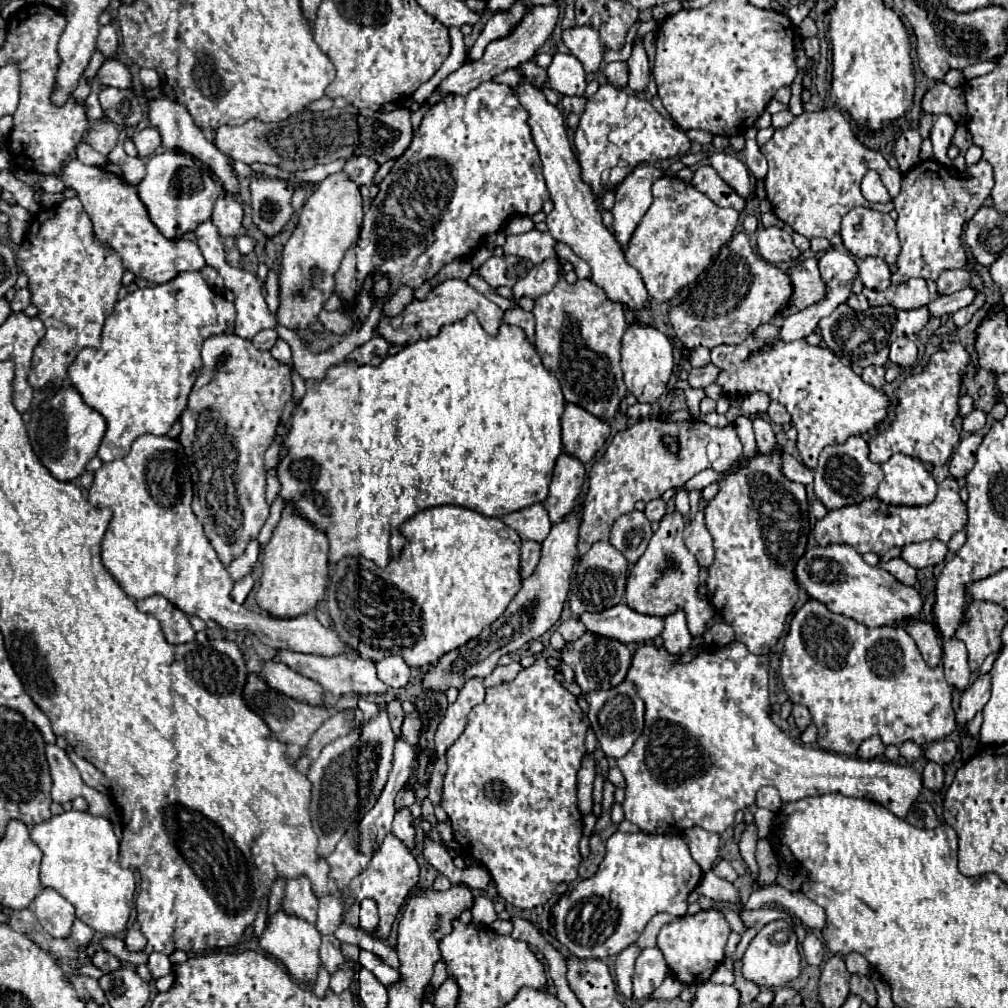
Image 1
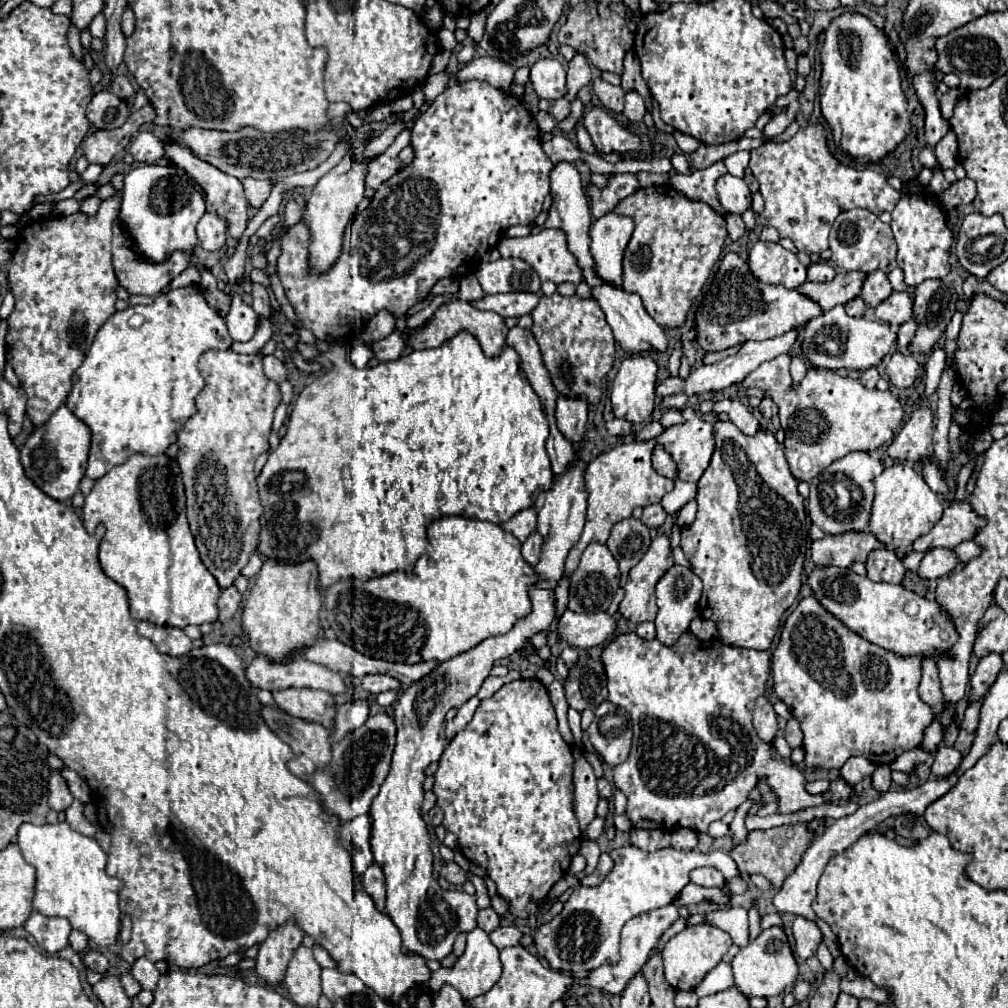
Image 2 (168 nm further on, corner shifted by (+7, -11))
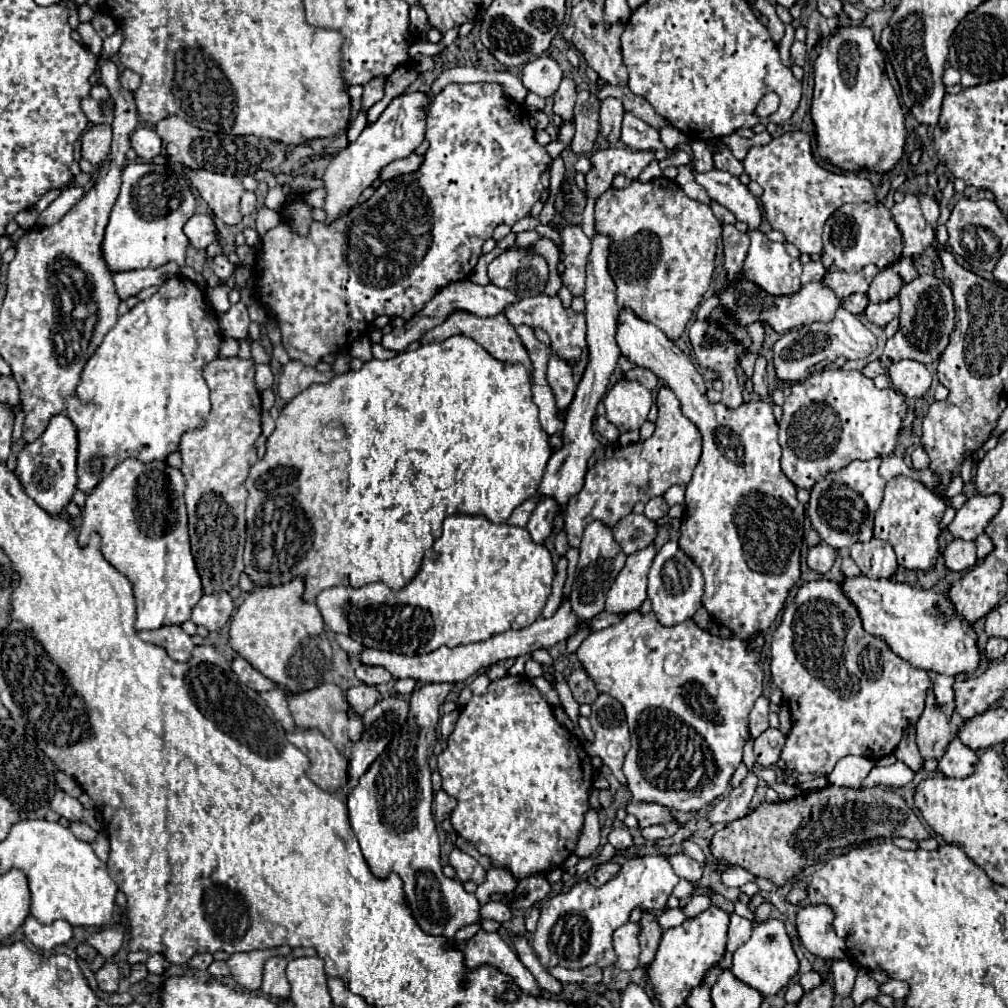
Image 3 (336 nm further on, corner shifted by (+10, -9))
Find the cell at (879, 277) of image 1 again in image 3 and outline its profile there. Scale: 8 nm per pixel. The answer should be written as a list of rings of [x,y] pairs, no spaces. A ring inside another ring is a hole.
[[[888,267],[888,269],[880,271],[874,277],[874,281],[872,281],[870,289],[868,289],[868,297],[870,297],[872,303],[882,303],[882,301],[894,299],[904,285],[906,285],[906,281]]]

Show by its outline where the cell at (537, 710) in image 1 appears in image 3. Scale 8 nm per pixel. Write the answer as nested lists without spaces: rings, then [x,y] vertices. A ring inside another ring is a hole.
[[[506,675],[494,679],[488,691],[472,697],[460,711],[456,727],[448,737],[448,747],[438,755],[442,789],[458,801],[450,821],[454,831],[468,839],[482,855],[492,859],[494,867],[506,865],[516,879],[536,873],[548,873],[562,865],[576,847],[584,813],[590,809],[592,767],[580,741],[564,729],[528,677]]]

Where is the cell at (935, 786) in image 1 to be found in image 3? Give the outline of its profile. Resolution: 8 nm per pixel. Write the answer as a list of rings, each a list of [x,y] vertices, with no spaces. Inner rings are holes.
[[[910,723],[910,727],[906,727],[906,735],[898,743],[898,747],[894,749],[894,755],[896,755],[898,761],[904,761],[914,771],[921,771],[923,769],[924,760],[920,759],[918,747],[914,743],[914,723]]]

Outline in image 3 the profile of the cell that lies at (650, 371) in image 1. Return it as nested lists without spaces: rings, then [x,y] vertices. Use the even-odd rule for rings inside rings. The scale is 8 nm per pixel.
[[[620,379],[606,393],[604,407],[604,417],[612,425],[616,425],[620,431],[634,431],[640,429],[648,417],[652,407],[652,393],[636,381]]]

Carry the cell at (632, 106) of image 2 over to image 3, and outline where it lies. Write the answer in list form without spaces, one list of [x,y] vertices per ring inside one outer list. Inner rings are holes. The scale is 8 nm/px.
[[[632,113],[624,115],[622,121],[622,143],[626,143],[630,149],[652,149],[652,151],[660,151],[664,157],[664,145],[660,141],[660,133],[658,129],[650,127],[648,123],[644,123],[642,119],[634,117]]]

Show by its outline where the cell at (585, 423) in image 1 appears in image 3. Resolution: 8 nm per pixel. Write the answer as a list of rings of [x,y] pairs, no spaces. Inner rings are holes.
[[[550,353],[546,379],[548,379],[550,387],[552,387],[554,397],[556,397],[556,405],[560,409],[568,409],[568,405],[574,399],[574,391],[576,391],[576,381],[572,379],[570,365],[566,361],[558,359],[558,355]]]

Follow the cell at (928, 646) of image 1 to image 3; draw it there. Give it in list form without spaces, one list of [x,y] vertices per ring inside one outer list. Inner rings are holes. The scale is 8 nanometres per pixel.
[[[928,691],[926,709],[916,723],[916,741],[922,759],[942,759],[950,739],[952,733],[948,727],[948,717],[934,705],[934,693]]]

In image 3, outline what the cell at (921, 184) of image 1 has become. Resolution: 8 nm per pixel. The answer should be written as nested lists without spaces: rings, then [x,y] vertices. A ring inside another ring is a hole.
[[[906,195],[902,203],[896,203],[892,207],[892,217],[902,231],[904,257],[922,255],[924,249],[934,243],[934,231],[924,221],[916,195]]]

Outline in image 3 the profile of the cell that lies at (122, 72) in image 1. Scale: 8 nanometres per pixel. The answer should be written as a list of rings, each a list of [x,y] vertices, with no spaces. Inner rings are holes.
[[[124,69],[122,75],[120,75],[120,83],[122,83],[124,89],[128,89],[128,91],[136,91],[138,85],[140,85],[140,75],[134,73],[134,71],[130,71],[130,69]]]

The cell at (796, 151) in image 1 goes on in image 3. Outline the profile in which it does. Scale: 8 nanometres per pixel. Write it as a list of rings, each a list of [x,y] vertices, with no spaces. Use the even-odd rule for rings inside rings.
[[[788,131],[768,145],[752,147],[744,159],[744,173],[756,181],[764,193],[760,203],[772,229],[786,235],[806,255],[822,253],[822,227],[824,221],[844,203],[878,203],[872,183],[856,173],[830,173],[820,167],[812,155],[810,135],[806,131]]]

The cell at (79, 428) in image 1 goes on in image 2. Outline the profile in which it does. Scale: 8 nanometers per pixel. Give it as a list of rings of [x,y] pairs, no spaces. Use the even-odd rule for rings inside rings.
[[[61,405],[43,427],[37,427],[25,445],[21,447],[21,463],[27,477],[49,497],[57,501],[67,501],[79,489],[79,481],[87,469],[87,457],[91,447],[89,427],[77,419],[67,405]]]

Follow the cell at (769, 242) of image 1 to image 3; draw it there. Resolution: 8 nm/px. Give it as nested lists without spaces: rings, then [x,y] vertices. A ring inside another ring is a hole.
[[[748,229],[750,251],[744,261],[744,277],[768,295],[792,295],[800,289],[802,263],[784,249],[784,243],[772,243],[764,233]]]

